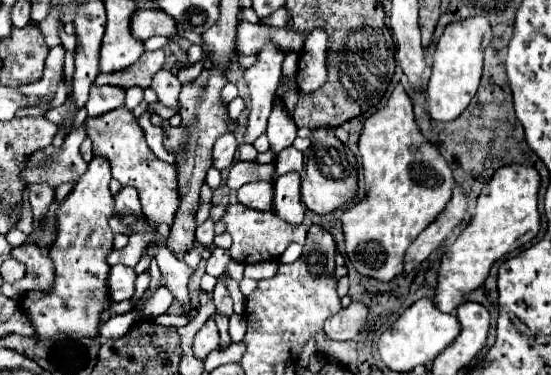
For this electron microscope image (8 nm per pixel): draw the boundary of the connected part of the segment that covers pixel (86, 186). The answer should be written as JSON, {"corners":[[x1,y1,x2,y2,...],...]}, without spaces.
{"corners":[[94,157,88,163,84,177,80,177,80,181,74,185,70,197,64,203,60,203,60,207,56,211,58,213,58,239,56,239,54,247,50,249,50,259,54,261,54,267,56,267,54,291,48,295,38,293,38,291,28,291,22,301,24,311,30,315,32,323,36,325,38,339,48,339,56,333,80,333,84,337,96,337,96,333,98,333,100,313,110,305,108,289,106,289,106,277,110,271,106,257,112,251,112,237,114,237,112,229,108,225,108,219,112,217,112,211,114,211,114,197,108,187,110,179,112,179,112,175,108,169,108,161,104,161,104,157]]}

